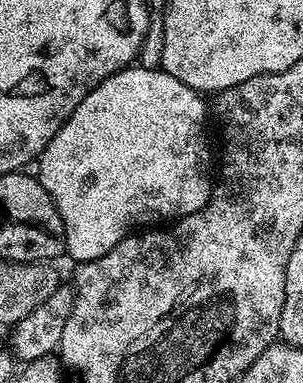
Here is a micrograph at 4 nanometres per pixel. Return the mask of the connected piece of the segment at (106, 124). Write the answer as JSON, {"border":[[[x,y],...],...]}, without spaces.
{"border":[[[130,66],[113,76],[108,76],[99,86],[95,86],[89,91],[87,98],[83,98],[83,102],[79,102],[79,106],[75,106],[71,118],[67,118],[67,122],[55,134],[55,138],[51,138],[51,142],[47,142],[47,146],[41,151],[39,163],[36,165],[38,168],[35,168],[35,175],[41,181],[43,190],[47,190],[47,194],[51,194],[51,198],[63,218],[65,250],[70,257],[74,256],[74,261],[84,262],[103,258],[103,254],[107,254],[115,246],[119,246],[122,238],[130,235],[134,230],[141,230],[146,226],[157,226],[162,222],[176,222],[181,217],[195,214],[199,210],[203,210],[203,206],[207,206],[215,183],[213,177],[215,152],[213,156],[212,150],[209,149],[209,140],[205,137],[205,119],[209,116],[209,108],[205,105],[205,100],[206,97],[202,93],[179,82],[179,78],[162,72],[160,68]]]}

